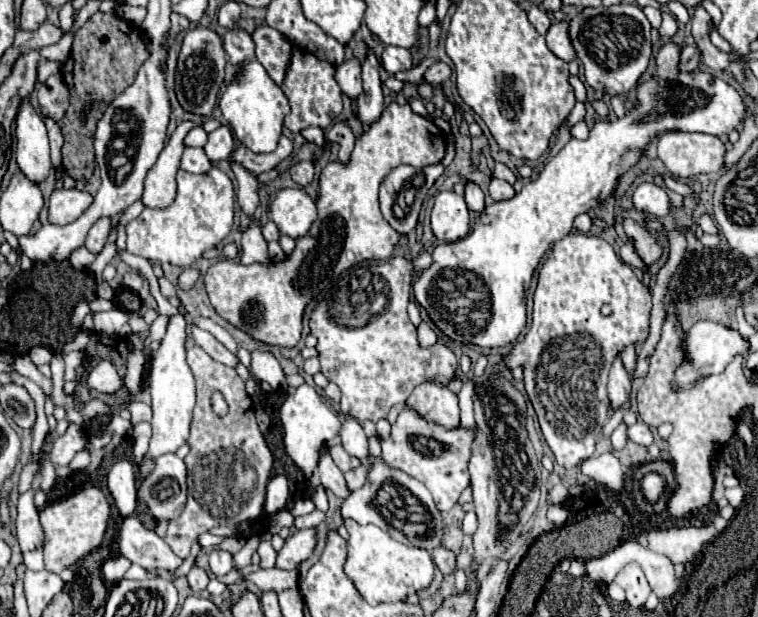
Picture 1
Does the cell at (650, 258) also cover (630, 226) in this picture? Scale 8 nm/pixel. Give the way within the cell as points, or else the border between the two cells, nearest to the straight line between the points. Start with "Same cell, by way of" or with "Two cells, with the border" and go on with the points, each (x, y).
Same cell, by way of (644, 242)

